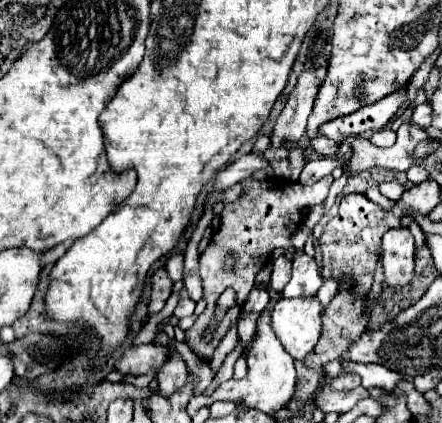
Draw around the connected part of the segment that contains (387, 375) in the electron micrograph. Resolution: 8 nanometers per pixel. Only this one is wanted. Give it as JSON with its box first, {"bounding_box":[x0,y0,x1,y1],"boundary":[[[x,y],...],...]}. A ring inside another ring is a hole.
{"bounding_box":[342,361,410,391],"boundary":[[[342,361],[344,363],[344,373],[354,373],[360,375],[362,385],[366,389],[370,387],[384,387],[386,391],[392,391],[392,387],[400,381],[400,379],[410,379],[404,377],[396,371],[390,371],[382,365],[366,365],[366,363],[356,363],[356,361]]]}

